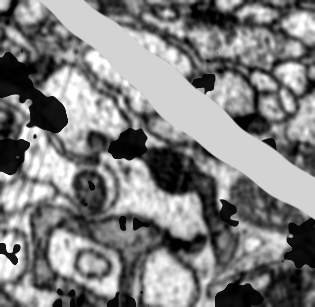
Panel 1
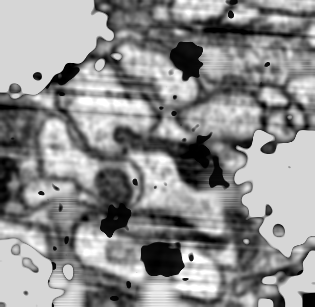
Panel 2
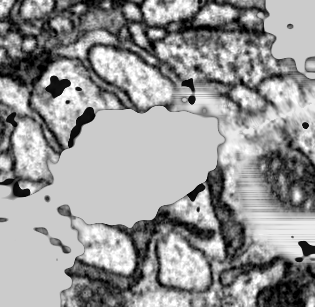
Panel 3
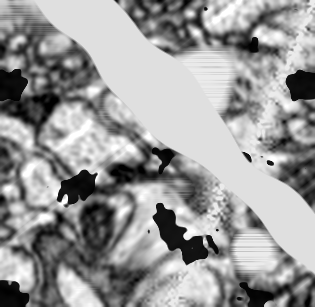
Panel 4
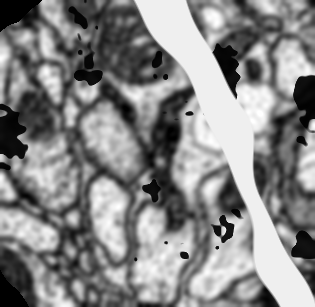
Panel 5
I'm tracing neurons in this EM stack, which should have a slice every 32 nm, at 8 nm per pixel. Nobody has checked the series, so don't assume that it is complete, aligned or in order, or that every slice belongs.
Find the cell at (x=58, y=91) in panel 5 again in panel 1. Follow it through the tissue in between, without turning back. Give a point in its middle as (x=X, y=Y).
(x=291, y=74)

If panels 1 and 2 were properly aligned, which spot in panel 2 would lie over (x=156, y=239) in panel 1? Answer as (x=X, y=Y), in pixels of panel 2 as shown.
(x=185, y=231)

